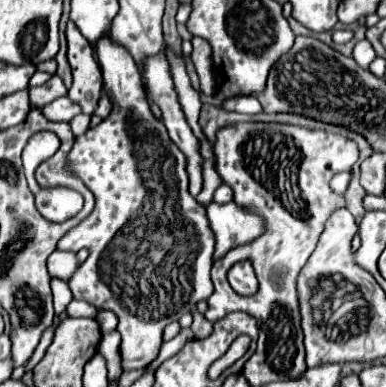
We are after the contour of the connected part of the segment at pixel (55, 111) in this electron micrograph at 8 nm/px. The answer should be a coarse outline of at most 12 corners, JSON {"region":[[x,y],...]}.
{"region":[[60,97],[42,115],[50,121],[68,123],[80,107],[68,97]]}

